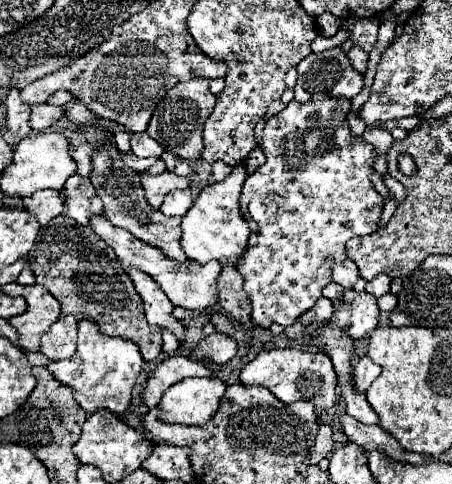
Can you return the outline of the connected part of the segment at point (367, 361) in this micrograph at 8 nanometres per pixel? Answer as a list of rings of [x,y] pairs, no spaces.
[[[364,355],[364,357],[358,361],[358,365],[354,367],[354,379],[352,379],[352,383],[354,383],[356,391],[366,393],[368,387],[372,385],[372,381],[374,381],[378,375],[380,375],[380,367],[374,365],[368,355]]]

